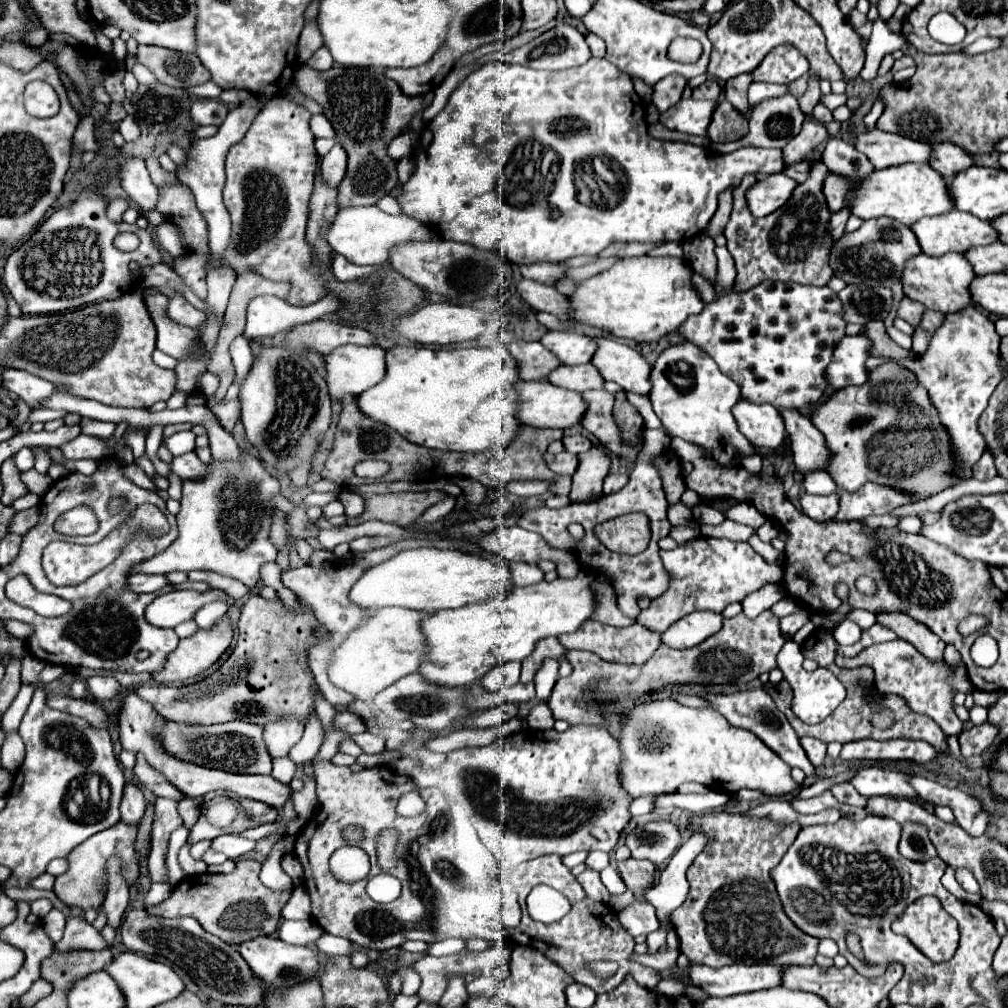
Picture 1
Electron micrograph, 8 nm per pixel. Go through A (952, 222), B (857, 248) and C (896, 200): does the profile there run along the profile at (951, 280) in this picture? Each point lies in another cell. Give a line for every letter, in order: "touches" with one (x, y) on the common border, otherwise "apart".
A: touches (941, 254)
B: touches (905, 262)
C: apart

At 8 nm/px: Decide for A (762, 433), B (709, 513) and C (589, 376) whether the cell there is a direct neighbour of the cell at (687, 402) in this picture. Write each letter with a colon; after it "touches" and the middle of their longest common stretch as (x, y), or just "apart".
A: touches (737, 424)
B: apart
C: apart

